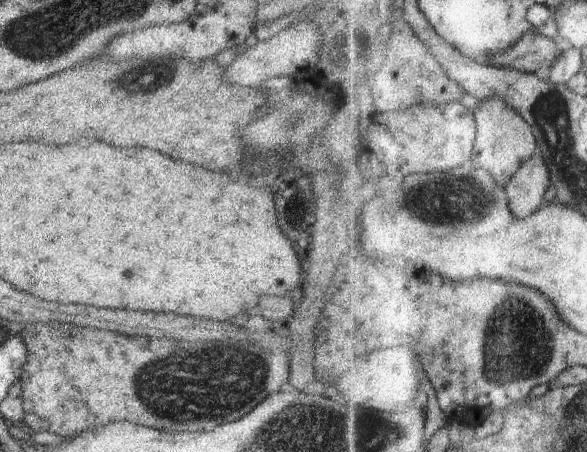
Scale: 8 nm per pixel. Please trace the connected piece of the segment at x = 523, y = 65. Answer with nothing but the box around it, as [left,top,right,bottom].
[496,32,558,73]

